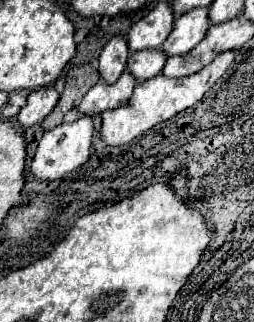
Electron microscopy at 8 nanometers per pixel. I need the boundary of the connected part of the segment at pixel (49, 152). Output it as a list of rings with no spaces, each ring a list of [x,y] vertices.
[[[84,115],[74,123],[62,123],[50,131],[46,131],[42,135],[42,139],[38,141],[38,149],[36,155],[32,159],[30,171],[38,181],[54,181],[60,179],[76,169],[80,169],[88,157],[90,157],[90,145],[92,145],[92,135],[94,135],[94,125],[92,125],[92,117]]]

